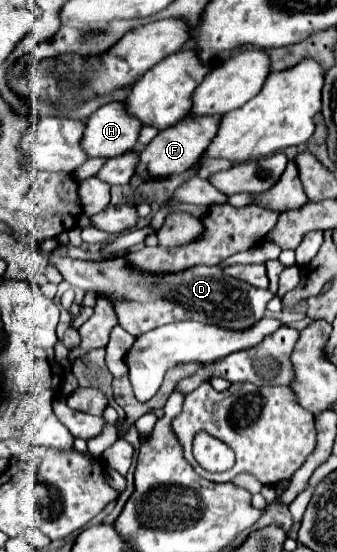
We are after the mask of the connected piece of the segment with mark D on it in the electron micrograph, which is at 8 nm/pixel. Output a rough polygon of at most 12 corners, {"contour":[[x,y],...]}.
{"contour":[[122,259],[50,261],[84,291],[112,295],[118,325],[140,335],[174,321],[244,331],[274,295],[194,267],[146,283]]}

